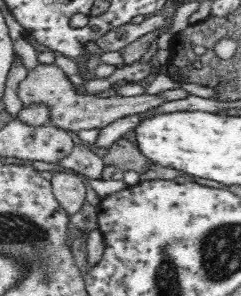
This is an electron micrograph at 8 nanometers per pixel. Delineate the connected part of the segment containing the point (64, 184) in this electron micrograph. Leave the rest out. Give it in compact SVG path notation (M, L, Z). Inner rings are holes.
M56 173L50 180L51 191L59 205L73 216L85 201L85 184L79 176L69 173Z

